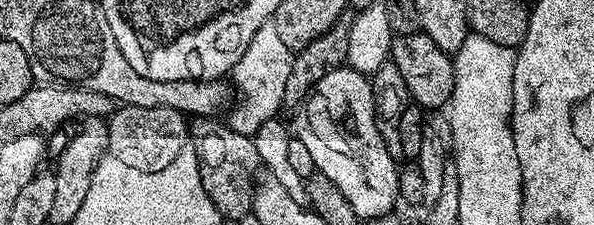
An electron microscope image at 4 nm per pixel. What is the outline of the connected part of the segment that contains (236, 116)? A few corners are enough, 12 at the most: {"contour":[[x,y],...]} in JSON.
{"contour":[[272,20],[231,74],[227,125],[252,137],[285,99],[294,51]]}

